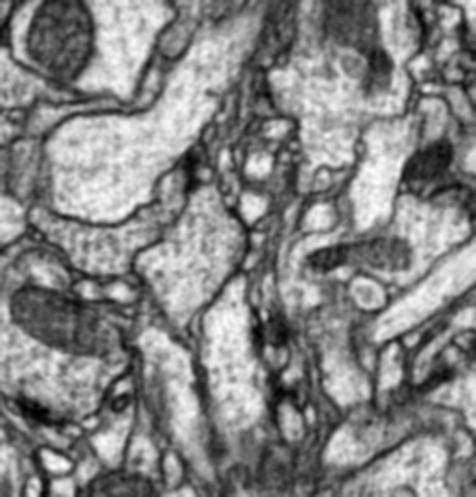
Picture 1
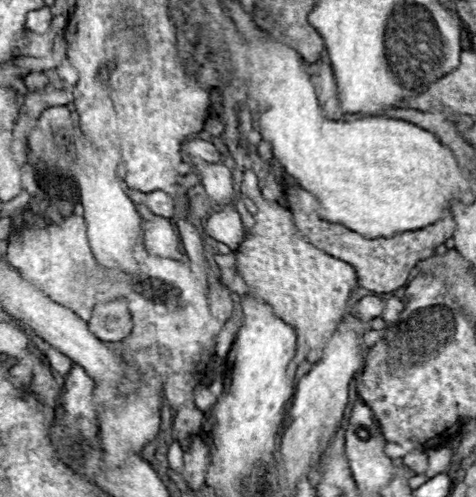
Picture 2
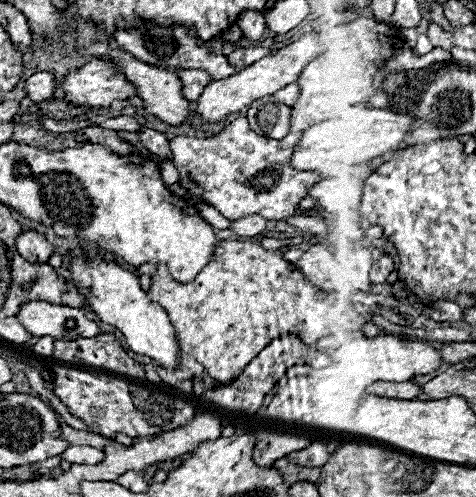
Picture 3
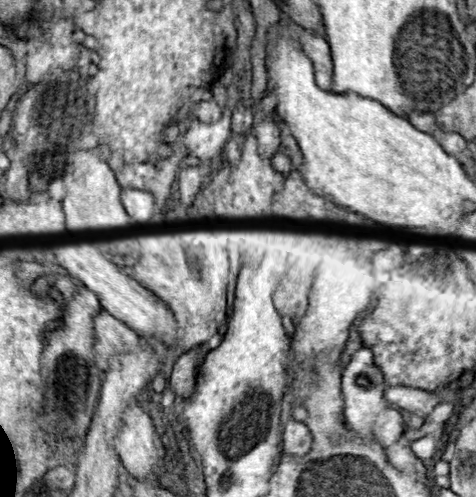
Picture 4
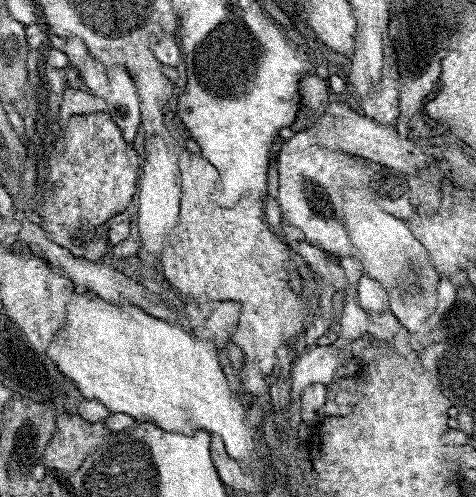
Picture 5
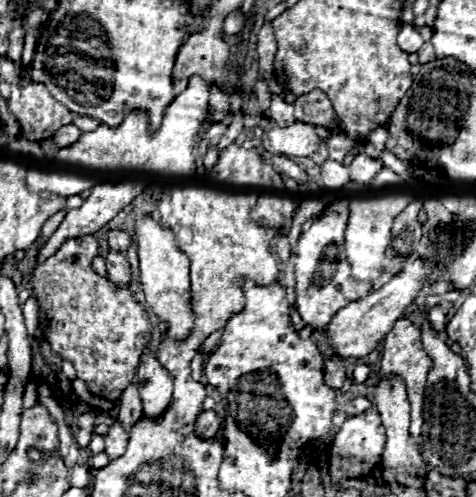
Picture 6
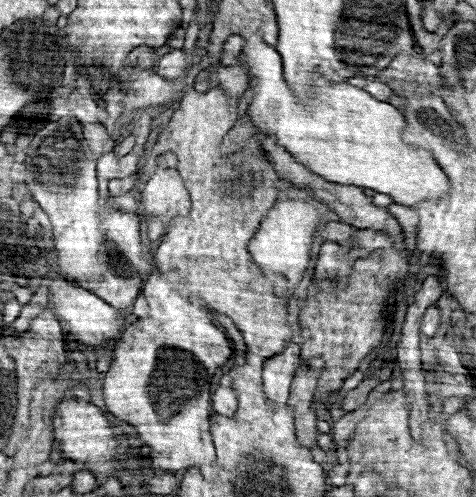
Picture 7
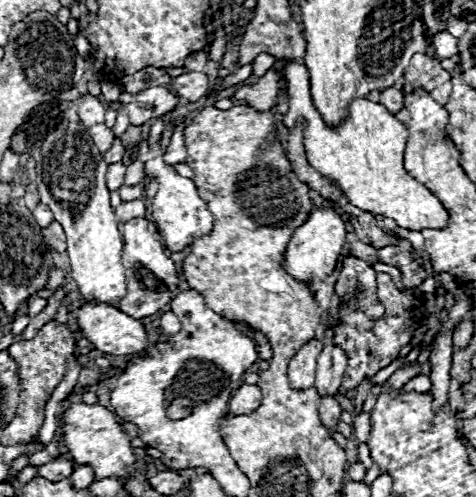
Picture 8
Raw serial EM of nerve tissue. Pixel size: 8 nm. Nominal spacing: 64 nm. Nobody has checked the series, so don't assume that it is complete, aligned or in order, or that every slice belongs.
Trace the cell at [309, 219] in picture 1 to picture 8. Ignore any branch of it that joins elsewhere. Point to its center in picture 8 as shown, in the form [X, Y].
[105, 138]

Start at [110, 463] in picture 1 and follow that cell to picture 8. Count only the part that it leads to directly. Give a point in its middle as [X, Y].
[302, 368]

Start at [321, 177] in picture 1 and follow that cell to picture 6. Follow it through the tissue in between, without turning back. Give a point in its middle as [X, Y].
[362, 167]

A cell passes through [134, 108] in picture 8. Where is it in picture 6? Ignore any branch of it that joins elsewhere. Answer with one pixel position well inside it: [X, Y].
[298, 139]

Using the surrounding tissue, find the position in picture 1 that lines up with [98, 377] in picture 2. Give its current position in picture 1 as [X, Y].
[374, 348]

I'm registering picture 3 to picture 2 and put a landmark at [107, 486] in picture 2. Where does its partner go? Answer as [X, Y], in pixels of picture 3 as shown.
[116, 57]

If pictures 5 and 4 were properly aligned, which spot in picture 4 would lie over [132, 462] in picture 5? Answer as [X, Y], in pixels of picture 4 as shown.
[417, 79]

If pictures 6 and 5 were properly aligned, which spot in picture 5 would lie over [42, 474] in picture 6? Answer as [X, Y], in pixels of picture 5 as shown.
[1, 42]

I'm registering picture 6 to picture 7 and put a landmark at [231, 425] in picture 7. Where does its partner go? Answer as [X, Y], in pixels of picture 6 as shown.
[200, 443]

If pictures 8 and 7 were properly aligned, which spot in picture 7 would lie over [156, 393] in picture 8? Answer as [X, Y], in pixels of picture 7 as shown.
[142, 388]

